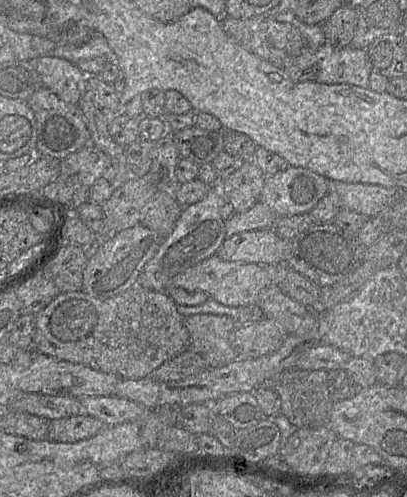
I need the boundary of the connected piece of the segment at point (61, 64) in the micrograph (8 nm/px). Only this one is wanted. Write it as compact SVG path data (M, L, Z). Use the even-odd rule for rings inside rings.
M41 56L34 61L44 88L56 94L66 103L78 105L83 95L83 80L87 76L75 63L55 56Z

